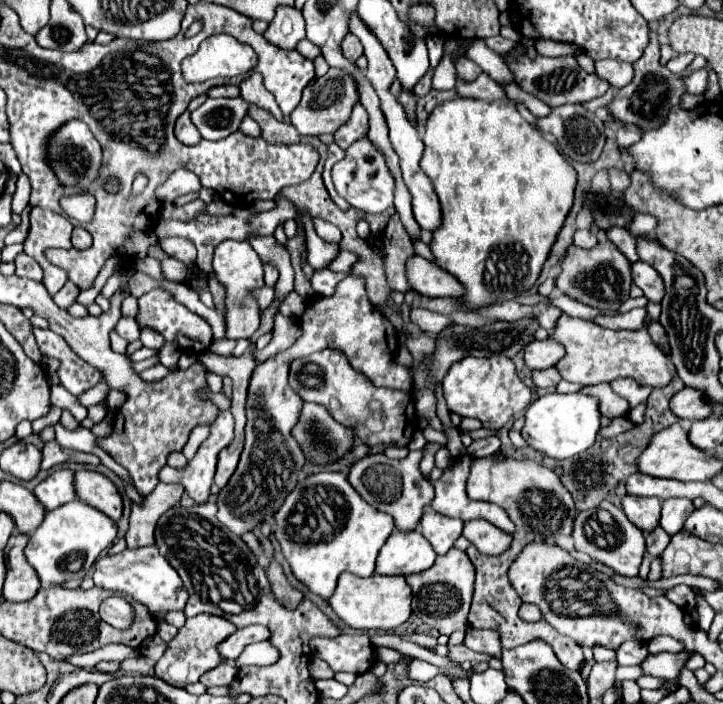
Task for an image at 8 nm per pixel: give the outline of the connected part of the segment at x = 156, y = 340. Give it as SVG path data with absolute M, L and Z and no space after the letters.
M140 328L140 340L142 340L144 346L156 348L156 350L164 344L164 338L156 330L152 330L152 328Z

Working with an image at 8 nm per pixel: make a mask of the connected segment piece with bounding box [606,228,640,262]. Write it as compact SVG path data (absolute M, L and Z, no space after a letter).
M612 228L612 232L606 232L608 240L614 242L622 252L624 256L630 260L630 262L638 262L638 254L636 254L636 238L630 234L630 232L624 232L622 228Z

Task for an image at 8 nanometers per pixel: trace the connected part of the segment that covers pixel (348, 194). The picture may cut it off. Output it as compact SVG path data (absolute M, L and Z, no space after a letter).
M368 138L358 140L356 144L352 144L346 150L346 156L332 168L332 180L334 180L338 194L344 200L348 200L350 206L354 206L362 212L378 214L378 212L388 210L394 202L392 174L388 172L386 164L384 164L384 156L380 156L380 152L376 152L376 148L372 148L372 144L368 144Z

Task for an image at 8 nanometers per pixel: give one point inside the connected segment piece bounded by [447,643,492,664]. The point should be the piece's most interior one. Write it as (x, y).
(459, 653)

